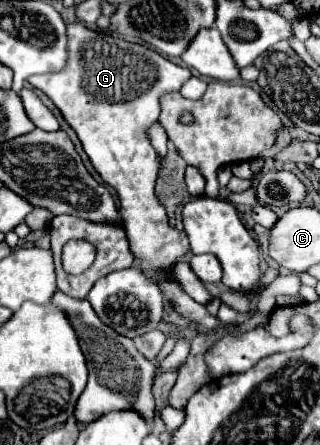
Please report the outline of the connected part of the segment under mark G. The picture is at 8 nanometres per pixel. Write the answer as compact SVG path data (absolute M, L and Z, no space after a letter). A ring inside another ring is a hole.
M70 22L66 26L66 36L66 66L60 72L36 74L28 78L28 82L54 102L64 120L80 138L84 152L100 178L116 190L124 230L130 240L130 250L140 262L140 270L160 282L160 288L170 298L174 308L186 320L194 320L198 332L208 332L220 326L220 322L208 314L204 304L188 298L188 294L184 294L184 290L180 290L180 286L176 286L176 282L168 276L172 262L180 260L188 252L188 236L168 224L166 210L154 194L154 182L162 164L150 144L148 128L160 116L160 94L178 92L192 78L190 68L178 66L140 44L88 30L80 22Z

